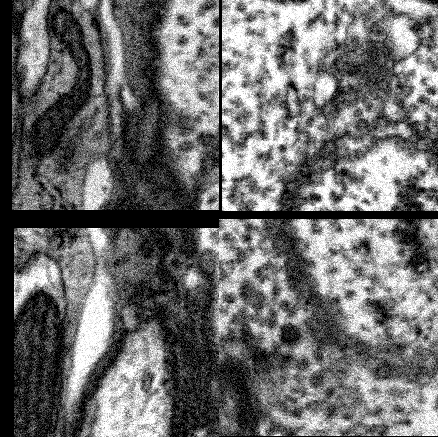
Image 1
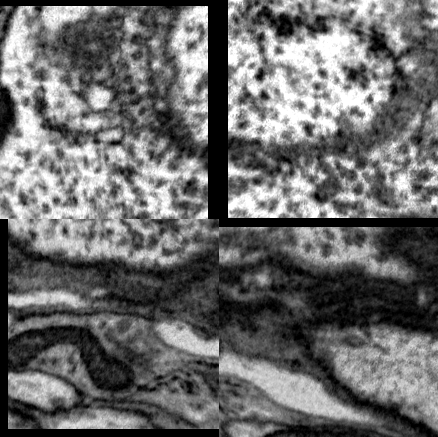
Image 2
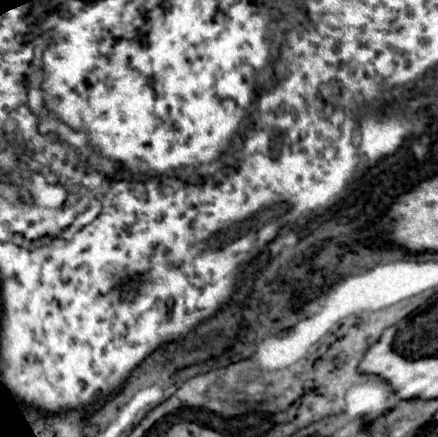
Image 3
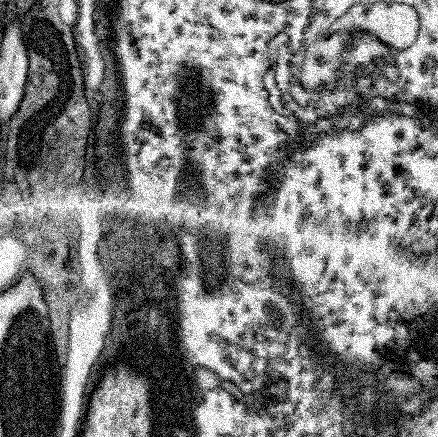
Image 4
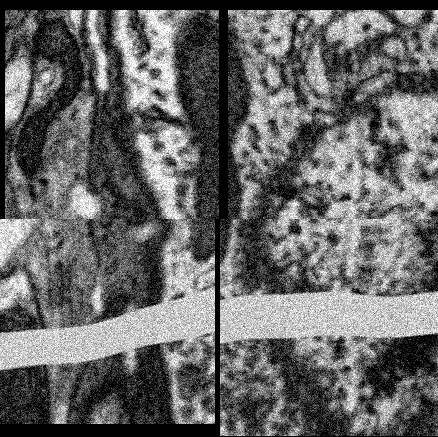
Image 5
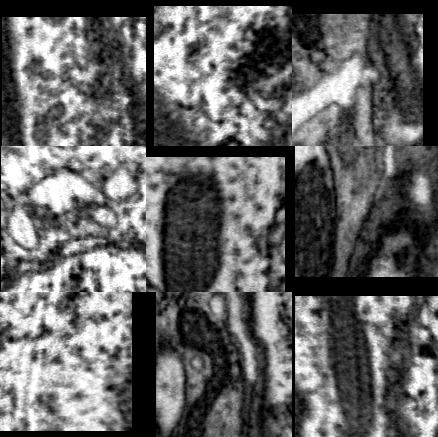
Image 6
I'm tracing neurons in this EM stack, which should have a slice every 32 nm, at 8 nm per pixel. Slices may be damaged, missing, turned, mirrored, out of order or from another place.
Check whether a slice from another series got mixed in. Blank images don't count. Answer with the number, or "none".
none

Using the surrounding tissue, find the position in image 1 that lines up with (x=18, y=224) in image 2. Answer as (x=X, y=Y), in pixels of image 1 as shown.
(x=172, y=5)

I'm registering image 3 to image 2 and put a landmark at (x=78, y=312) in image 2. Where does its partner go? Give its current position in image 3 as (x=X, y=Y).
(x=162, y=399)

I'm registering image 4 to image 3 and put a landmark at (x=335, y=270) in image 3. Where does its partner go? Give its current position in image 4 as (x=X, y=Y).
(x=121, y=286)

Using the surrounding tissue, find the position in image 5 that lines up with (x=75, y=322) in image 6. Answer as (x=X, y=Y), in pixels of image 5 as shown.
(x=395, y=181)

